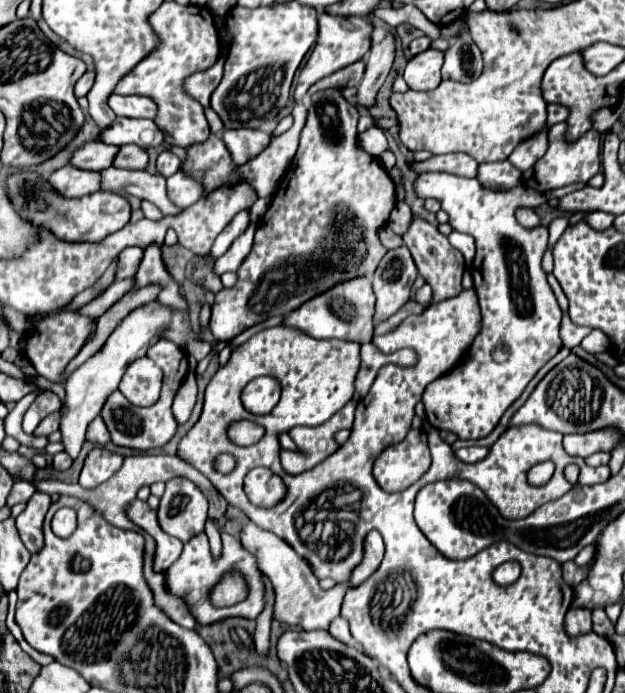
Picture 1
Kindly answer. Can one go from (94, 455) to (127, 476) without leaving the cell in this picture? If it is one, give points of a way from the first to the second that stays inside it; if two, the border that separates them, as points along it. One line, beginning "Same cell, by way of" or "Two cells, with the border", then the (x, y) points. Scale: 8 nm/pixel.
Two cells, with the border (78, 483), (83, 488), (97, 488), (97, 486), (109, 480), (111, 476), (114, 476), (121, 469), (124, 458)

